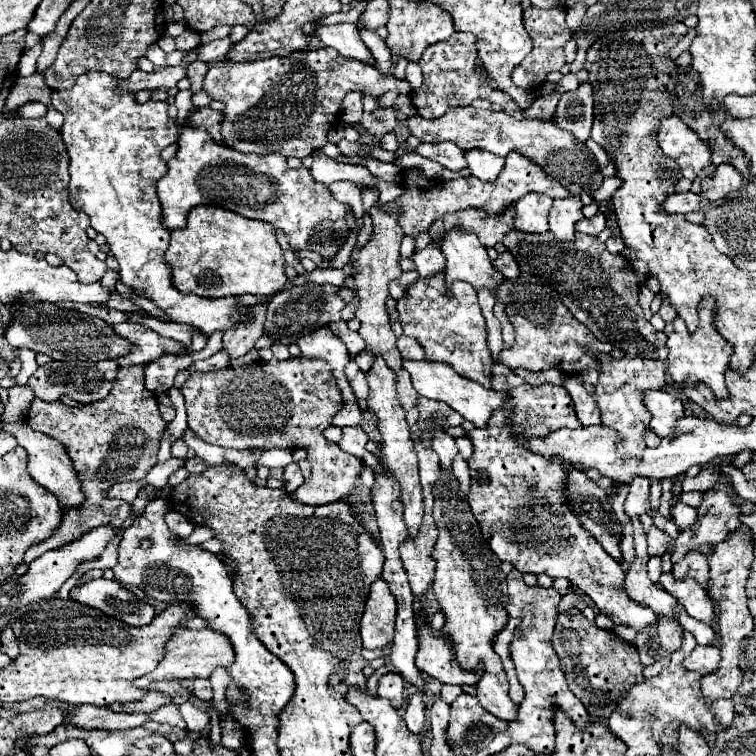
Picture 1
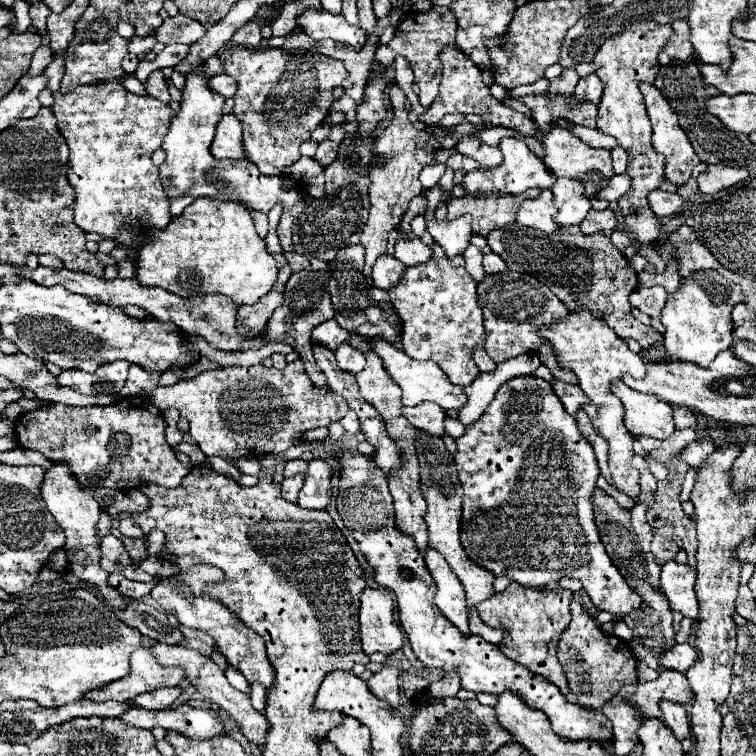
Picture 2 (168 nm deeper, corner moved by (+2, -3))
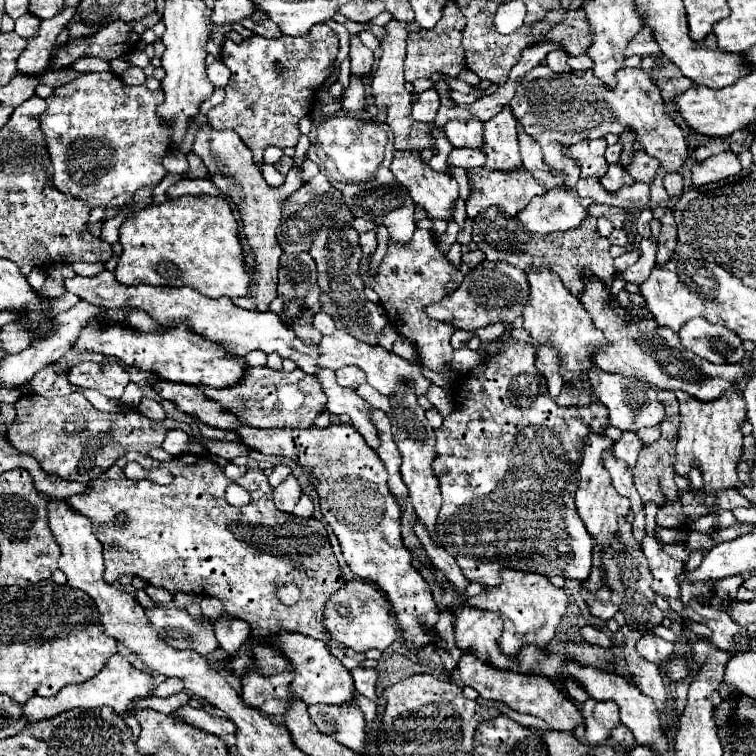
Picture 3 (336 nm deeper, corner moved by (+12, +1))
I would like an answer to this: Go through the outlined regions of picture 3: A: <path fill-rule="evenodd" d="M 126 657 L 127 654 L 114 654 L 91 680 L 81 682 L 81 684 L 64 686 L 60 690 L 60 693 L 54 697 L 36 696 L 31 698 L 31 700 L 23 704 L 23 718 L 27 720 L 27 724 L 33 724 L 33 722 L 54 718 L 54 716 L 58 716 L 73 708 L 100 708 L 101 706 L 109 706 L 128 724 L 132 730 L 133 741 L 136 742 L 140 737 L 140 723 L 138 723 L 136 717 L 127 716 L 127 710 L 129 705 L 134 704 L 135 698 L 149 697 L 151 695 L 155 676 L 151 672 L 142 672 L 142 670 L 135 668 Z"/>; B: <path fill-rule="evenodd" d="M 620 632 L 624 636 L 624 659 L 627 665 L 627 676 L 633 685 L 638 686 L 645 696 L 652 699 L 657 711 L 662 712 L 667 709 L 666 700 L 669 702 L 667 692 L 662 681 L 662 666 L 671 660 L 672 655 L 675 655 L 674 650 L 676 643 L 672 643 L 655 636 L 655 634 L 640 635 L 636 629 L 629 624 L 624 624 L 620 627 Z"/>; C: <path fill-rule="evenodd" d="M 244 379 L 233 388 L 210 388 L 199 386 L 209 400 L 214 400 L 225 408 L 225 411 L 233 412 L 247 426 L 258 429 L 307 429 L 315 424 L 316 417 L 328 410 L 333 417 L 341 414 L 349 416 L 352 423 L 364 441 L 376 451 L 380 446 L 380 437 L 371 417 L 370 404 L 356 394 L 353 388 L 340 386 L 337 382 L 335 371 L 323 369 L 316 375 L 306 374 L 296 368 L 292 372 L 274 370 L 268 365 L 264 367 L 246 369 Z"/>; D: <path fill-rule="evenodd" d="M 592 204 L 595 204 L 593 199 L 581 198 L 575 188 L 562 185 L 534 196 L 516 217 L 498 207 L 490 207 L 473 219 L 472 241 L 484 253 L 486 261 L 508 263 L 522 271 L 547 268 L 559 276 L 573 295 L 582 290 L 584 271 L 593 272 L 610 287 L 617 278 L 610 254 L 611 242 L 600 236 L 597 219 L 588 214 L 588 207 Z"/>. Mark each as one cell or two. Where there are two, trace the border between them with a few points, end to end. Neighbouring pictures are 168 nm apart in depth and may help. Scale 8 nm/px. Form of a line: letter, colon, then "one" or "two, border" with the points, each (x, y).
A: one
B: two, border (640, 635), (635, 641), (635, 649), (645, 659), (658, 663), (661, 666)
C: two, border (315, 375), (326, 396), (327, 409)
D: two, border (589, 216), (575, 227), (545, 234), (530, 231), (514, 217)

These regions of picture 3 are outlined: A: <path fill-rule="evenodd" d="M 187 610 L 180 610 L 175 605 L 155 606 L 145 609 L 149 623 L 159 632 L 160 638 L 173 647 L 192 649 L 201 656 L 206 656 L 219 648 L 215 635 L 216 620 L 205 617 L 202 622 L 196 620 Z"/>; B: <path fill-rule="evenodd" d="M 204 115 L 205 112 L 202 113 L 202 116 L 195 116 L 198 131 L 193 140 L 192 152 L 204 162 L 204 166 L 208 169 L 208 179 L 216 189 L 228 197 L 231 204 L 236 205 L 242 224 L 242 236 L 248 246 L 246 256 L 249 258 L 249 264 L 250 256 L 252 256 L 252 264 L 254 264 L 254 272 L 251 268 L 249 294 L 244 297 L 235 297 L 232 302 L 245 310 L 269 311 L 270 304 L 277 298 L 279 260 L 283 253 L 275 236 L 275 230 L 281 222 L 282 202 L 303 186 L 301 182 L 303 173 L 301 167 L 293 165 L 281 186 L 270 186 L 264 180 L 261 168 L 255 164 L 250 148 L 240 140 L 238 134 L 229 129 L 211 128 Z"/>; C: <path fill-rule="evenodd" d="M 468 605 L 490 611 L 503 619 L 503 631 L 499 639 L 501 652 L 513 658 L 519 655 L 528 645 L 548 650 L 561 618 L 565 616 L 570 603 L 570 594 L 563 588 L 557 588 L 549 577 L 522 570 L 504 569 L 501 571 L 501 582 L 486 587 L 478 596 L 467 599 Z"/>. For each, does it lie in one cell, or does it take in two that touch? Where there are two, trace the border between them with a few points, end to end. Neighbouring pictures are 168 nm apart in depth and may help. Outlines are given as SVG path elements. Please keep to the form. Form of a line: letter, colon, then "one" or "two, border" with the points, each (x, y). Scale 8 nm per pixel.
A: one
B: one
C: one

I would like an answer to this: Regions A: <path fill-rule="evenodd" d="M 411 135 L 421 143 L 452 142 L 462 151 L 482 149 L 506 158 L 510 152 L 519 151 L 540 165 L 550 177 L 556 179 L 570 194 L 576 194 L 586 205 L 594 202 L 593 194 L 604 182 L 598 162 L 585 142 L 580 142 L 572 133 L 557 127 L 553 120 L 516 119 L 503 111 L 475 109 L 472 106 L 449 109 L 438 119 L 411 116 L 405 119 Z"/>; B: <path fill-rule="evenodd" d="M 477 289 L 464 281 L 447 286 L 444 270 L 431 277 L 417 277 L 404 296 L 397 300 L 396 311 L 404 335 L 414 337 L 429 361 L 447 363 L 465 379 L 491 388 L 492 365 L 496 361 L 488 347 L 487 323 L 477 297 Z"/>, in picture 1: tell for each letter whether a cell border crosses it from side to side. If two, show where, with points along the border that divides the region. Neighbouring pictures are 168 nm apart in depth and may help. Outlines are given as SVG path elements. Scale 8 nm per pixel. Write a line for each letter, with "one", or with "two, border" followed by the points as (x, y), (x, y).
A: one
B: one

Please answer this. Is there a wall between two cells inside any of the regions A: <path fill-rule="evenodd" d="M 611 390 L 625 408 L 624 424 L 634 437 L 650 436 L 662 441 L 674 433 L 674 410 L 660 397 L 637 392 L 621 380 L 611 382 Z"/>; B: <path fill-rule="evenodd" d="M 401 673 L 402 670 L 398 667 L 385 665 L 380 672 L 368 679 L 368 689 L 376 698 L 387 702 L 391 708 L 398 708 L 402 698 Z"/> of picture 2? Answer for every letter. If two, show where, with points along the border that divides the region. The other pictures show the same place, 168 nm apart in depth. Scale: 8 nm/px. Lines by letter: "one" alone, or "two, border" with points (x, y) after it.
A: one
B: one

